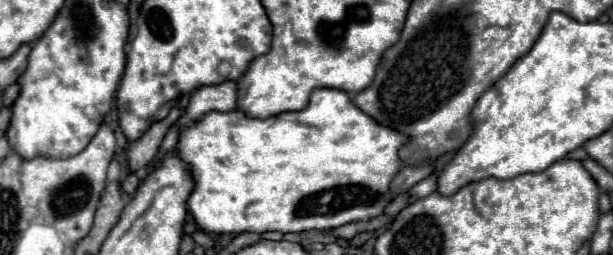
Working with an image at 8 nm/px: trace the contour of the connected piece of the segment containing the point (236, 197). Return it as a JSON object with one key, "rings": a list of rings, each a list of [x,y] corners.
{"rings":[[[316,89],[310,97],[310,105],[302,111],[286,111],[268,119],[256,119],[248,117],[244,111],[234,109],[228,113],[222,111],[208,111],[202,119],[196,123],[182,127],[176,143],[176,155],[190,167],[190,177],[194,181],[194,189],[186,201],[188,211],[192,213],[196,225],[206,231],[206,233],[266,233],[266,231],[280,231],[280,233],[298,233],[306,229],[334,229],[352,221],[368,221],[372,217],[382,215],[384,207],[392,201],[390,193],[390,181],[392,177],[400,171],[400,159],[398,159],[398,149],[406,143],[406,135],[398,135],[398,131],[390,131],[390,127],[378,127],[374,119],[370,119],[364,111],[358,111],[354,103],[350,103],[350,95],[344,91],[334,91],[334,89]]]}

